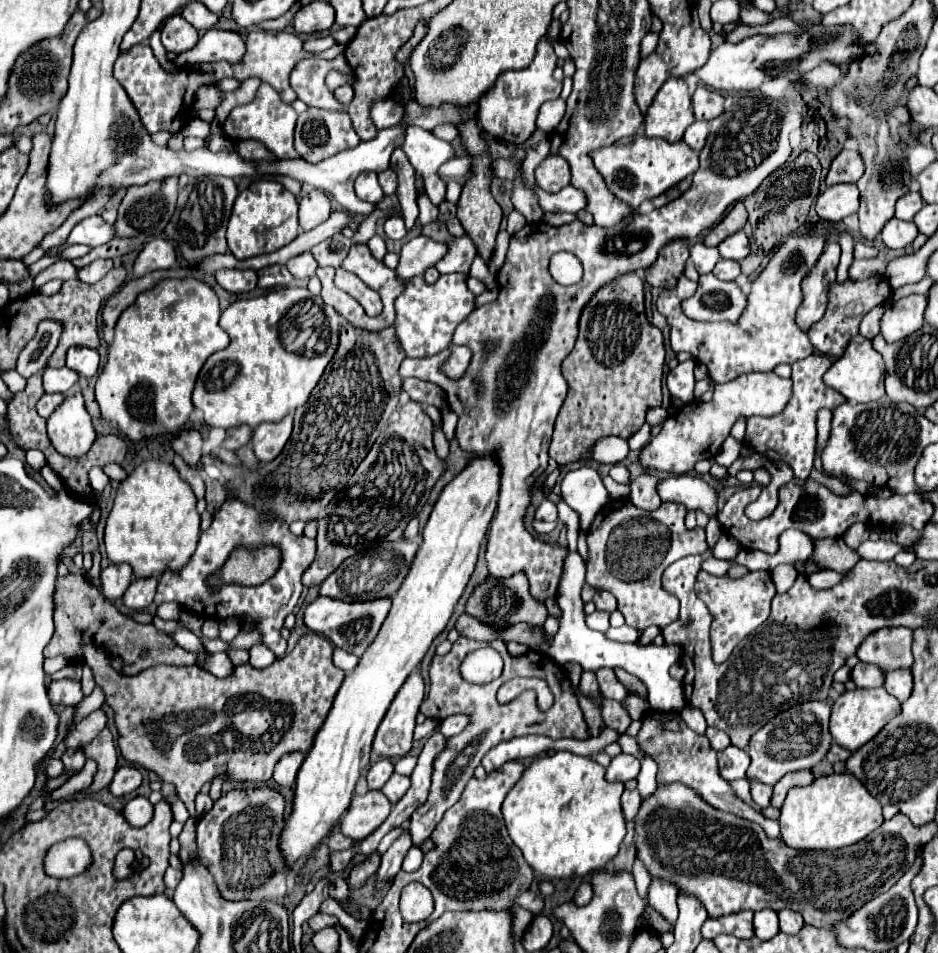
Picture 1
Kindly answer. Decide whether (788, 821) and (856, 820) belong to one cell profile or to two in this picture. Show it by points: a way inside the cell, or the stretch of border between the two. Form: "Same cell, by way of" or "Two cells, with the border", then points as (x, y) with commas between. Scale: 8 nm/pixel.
Same cell, by way of (824, 810)

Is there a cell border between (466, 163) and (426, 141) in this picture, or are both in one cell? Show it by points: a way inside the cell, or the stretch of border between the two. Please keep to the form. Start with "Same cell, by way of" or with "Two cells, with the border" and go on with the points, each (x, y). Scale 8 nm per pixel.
Two cells, with the border (447, 180), (444, 180), (440, 176), (438, 176), (438, 168), (442, 166), (442, 164), (445, 164), (446, 162), (455, 159), (456, 156)

